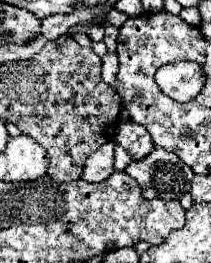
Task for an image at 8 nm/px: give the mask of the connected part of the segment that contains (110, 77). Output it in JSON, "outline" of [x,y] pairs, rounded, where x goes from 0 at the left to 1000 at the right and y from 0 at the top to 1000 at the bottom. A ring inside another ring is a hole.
{"outline":[[[507,202],[488,224],[488,308],[545,338],[555,323],[555,262],[564,262],[564,232],[545,202]]]}

